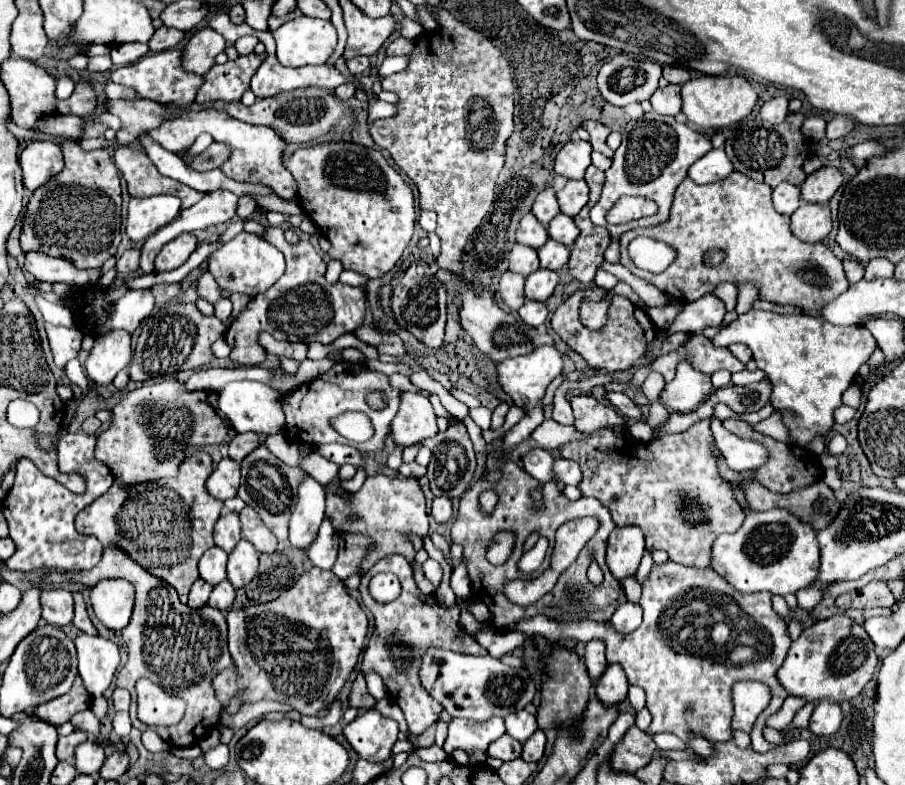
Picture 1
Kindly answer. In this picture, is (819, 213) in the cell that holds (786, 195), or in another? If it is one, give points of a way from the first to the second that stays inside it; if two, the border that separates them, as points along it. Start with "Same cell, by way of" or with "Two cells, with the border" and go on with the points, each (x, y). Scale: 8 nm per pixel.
Two cells, with the border (791, 217), (791, 215), (796, 210), (798, 210), (798, 208), (804, 202)

